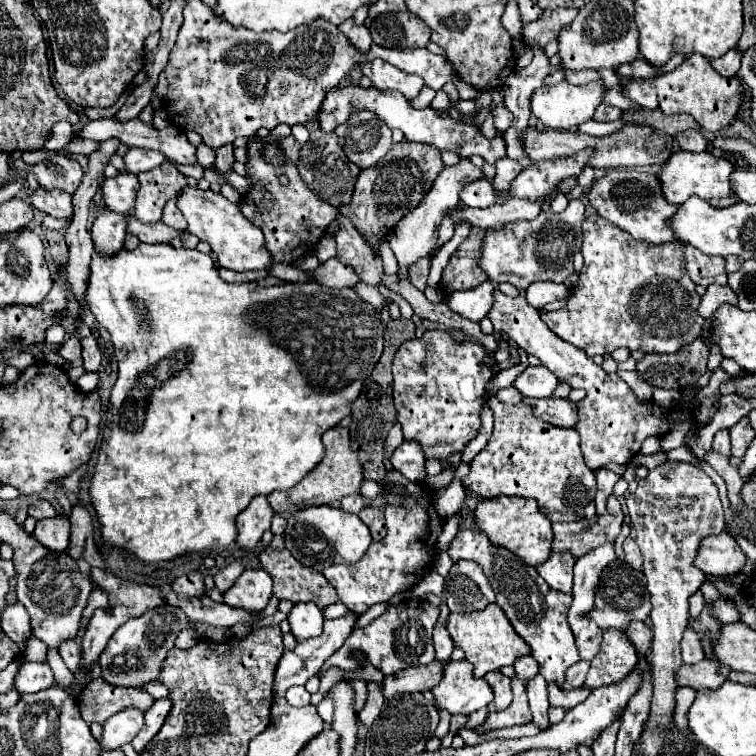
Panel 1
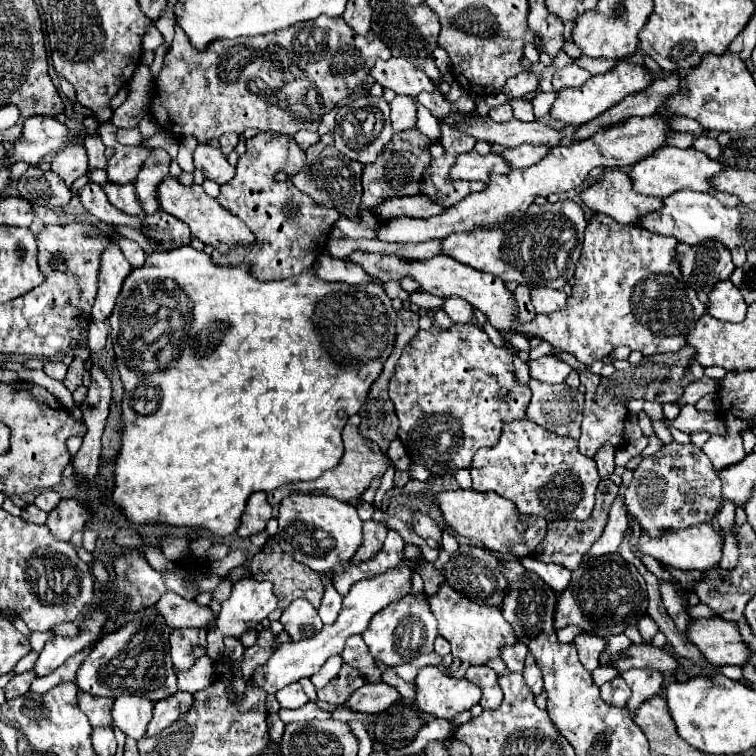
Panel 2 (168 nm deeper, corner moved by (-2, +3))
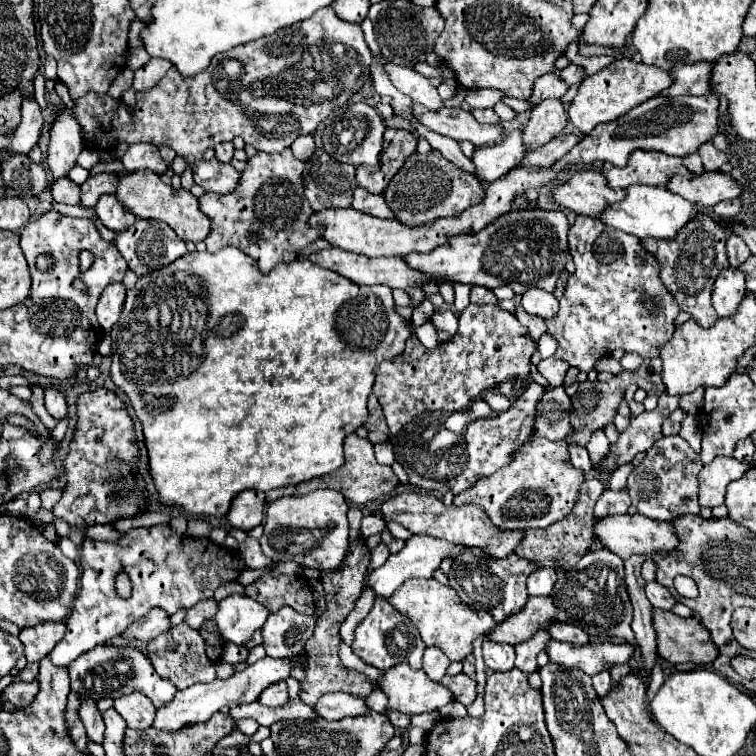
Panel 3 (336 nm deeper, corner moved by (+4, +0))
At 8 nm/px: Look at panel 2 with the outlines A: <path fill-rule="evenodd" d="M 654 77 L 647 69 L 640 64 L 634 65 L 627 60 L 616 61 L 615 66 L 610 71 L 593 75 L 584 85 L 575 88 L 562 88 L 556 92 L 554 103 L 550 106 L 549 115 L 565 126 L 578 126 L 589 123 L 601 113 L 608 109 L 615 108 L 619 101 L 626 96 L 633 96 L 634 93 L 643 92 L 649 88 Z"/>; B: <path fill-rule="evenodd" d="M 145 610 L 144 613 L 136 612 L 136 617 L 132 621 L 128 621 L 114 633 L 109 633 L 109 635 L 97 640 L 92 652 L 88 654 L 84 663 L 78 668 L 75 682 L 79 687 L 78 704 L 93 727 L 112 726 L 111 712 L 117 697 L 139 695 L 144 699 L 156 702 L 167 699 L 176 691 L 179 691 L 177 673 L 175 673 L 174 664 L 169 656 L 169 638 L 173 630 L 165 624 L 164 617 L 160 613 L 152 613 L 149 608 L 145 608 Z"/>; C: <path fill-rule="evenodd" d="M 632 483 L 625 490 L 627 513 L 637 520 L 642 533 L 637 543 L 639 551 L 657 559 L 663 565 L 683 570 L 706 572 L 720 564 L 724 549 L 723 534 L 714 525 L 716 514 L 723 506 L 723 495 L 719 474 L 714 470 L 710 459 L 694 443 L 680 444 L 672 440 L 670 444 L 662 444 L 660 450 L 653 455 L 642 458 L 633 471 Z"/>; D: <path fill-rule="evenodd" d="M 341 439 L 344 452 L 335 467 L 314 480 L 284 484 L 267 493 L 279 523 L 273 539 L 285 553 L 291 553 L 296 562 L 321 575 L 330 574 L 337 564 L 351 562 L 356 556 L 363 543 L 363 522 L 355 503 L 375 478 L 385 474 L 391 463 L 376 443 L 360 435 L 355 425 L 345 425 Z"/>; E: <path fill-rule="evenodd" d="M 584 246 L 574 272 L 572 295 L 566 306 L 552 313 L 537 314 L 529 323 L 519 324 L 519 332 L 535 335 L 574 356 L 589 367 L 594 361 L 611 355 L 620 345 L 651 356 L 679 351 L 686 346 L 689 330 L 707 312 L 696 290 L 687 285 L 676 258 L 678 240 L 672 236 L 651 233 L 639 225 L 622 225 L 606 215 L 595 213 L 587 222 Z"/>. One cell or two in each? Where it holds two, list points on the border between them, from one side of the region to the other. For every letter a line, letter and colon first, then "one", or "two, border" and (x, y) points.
A: one
B: two, border (79, 690), (81, 689), (96, 695), (115, 697)
C: two, border (713, 524), (700, 523), (681, 529), (668, 529), (658, 537), (650, 537), (642, 532)
D: two, border (354, 503), (352, 501), (340, 500), (327, 494), (292, 492), (275, 507)
E: one

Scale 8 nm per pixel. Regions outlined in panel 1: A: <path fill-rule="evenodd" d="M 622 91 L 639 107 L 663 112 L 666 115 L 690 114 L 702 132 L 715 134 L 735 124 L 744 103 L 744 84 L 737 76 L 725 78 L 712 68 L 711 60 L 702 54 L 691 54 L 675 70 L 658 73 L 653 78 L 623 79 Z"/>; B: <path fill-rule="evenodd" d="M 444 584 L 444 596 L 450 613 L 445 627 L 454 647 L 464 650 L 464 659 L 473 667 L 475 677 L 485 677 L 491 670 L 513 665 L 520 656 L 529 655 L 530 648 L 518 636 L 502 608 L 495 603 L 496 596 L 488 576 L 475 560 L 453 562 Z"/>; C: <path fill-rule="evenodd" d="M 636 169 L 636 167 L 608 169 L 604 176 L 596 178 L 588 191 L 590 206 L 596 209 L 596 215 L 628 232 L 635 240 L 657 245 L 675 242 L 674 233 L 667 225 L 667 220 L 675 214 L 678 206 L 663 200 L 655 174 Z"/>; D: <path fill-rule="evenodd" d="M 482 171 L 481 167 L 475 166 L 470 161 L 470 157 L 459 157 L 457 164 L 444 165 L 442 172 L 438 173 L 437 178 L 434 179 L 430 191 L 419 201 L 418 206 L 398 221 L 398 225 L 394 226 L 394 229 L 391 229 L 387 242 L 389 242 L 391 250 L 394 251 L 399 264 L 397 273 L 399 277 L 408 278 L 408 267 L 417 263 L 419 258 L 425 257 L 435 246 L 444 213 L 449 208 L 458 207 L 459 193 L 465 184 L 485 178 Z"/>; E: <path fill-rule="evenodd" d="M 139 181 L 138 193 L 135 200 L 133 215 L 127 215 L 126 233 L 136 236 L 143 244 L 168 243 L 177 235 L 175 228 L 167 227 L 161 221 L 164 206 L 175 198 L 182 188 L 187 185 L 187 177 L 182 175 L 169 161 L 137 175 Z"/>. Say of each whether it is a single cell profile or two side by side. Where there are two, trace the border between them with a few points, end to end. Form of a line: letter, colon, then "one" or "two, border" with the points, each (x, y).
A: one
B: two, border (494, 603), (492, 602), (479, 610), (473, 609), (468, 612), (451, 613)
C: one
D: one
E: two, border (133, 214), (145, 223), (160, 221)

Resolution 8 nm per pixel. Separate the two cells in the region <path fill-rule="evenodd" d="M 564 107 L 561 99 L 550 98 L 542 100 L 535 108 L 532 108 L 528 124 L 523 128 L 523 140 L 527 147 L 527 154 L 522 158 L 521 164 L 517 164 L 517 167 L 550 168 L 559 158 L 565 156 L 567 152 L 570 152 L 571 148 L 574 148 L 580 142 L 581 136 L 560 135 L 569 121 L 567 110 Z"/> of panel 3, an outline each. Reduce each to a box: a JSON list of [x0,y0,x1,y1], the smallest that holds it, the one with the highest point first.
[[523,98,569,152],[517,135,581,168]]

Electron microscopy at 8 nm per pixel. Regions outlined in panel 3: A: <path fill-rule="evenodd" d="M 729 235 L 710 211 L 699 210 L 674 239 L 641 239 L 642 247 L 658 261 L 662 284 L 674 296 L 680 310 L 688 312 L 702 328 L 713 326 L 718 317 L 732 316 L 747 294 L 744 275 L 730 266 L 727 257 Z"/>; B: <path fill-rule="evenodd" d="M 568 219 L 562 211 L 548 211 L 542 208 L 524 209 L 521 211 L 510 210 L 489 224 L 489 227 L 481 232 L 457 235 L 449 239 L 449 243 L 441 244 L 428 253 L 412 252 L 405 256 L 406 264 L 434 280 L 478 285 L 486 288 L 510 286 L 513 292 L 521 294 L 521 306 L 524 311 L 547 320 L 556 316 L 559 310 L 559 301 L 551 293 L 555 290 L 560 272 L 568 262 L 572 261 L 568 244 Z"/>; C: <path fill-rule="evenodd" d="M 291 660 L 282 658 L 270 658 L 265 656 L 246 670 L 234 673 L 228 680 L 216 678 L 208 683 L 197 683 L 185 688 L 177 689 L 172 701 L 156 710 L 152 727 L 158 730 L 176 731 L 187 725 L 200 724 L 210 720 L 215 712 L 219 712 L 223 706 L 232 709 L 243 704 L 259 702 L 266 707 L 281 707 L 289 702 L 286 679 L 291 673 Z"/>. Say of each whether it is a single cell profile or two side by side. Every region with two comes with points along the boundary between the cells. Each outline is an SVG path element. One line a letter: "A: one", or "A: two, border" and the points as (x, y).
A: two, border (729, 265), (713, 281), (710, 293), (711, 305), (719, 316)
B: two, border (551, 291), (543, 290), (539, 287), (529, 287), (521, 294)
C: two, border (284, 681), (279, 679), (271, 683), (257, 697), (257, 701)

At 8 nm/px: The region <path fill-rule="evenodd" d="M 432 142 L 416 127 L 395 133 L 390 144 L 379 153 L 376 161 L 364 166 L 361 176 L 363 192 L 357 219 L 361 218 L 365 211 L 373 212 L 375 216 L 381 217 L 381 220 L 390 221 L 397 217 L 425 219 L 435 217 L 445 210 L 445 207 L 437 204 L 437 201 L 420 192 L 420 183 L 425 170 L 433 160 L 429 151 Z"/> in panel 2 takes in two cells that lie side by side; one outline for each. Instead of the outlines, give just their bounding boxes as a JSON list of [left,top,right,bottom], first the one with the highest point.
[[357,127,433,219],[374,194,445,221]]

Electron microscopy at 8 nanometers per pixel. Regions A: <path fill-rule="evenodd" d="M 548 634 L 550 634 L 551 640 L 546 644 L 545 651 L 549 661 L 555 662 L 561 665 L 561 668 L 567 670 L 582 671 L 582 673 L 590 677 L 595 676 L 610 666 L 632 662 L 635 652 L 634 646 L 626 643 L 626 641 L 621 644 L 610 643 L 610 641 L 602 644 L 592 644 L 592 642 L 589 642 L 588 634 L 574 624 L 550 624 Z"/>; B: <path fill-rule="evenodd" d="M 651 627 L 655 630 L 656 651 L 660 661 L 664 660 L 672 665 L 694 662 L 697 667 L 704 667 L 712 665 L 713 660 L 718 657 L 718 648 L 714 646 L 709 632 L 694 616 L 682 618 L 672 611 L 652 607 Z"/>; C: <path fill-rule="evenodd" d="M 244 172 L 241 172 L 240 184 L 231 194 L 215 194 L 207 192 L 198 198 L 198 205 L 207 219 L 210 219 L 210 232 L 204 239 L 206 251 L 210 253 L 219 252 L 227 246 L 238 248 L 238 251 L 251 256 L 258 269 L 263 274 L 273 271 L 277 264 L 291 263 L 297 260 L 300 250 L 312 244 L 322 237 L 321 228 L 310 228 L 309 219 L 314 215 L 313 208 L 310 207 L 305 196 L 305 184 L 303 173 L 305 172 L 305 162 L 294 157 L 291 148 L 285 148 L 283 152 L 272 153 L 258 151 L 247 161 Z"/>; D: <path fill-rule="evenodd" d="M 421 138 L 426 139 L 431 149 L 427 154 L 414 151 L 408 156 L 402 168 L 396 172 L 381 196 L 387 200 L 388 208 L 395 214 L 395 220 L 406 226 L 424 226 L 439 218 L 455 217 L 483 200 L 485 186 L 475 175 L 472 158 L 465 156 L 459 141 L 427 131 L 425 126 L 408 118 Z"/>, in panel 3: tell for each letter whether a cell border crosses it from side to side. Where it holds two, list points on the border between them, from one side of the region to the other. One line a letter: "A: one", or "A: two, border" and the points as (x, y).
A: two, border (551, 639), (571, 642), (573, 644), (588, 642)
B: one
C: one
D: two, border (431, 149), (437, 149), (447, 159), (478, 179)

